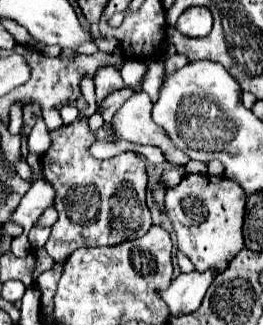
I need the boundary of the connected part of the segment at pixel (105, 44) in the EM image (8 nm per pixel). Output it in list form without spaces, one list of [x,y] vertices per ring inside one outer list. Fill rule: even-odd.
[[[98,22],[93,23],[93,25],[91,25],[90,31],[94,39],[94,42],[98,46],[100,51],[103,51],[106,53],[113,53],[114,49],[119,45],[119,42],[115,38],[102,40],[102,37],[99,31]]]

